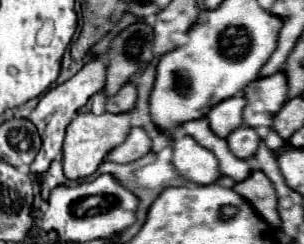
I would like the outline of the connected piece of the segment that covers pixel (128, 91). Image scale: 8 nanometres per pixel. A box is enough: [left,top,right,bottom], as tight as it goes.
[105,84,137,114]

